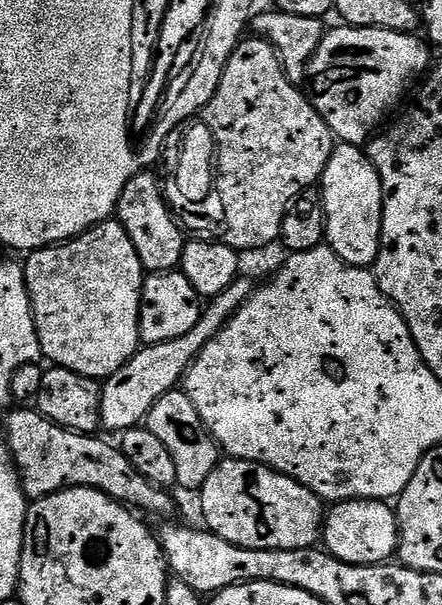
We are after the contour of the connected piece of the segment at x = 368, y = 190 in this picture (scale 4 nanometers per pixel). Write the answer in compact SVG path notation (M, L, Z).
M336 146L323 170L321 194L327 218L326 246L351 267L374 268L383 240L383 182L362 146Z

